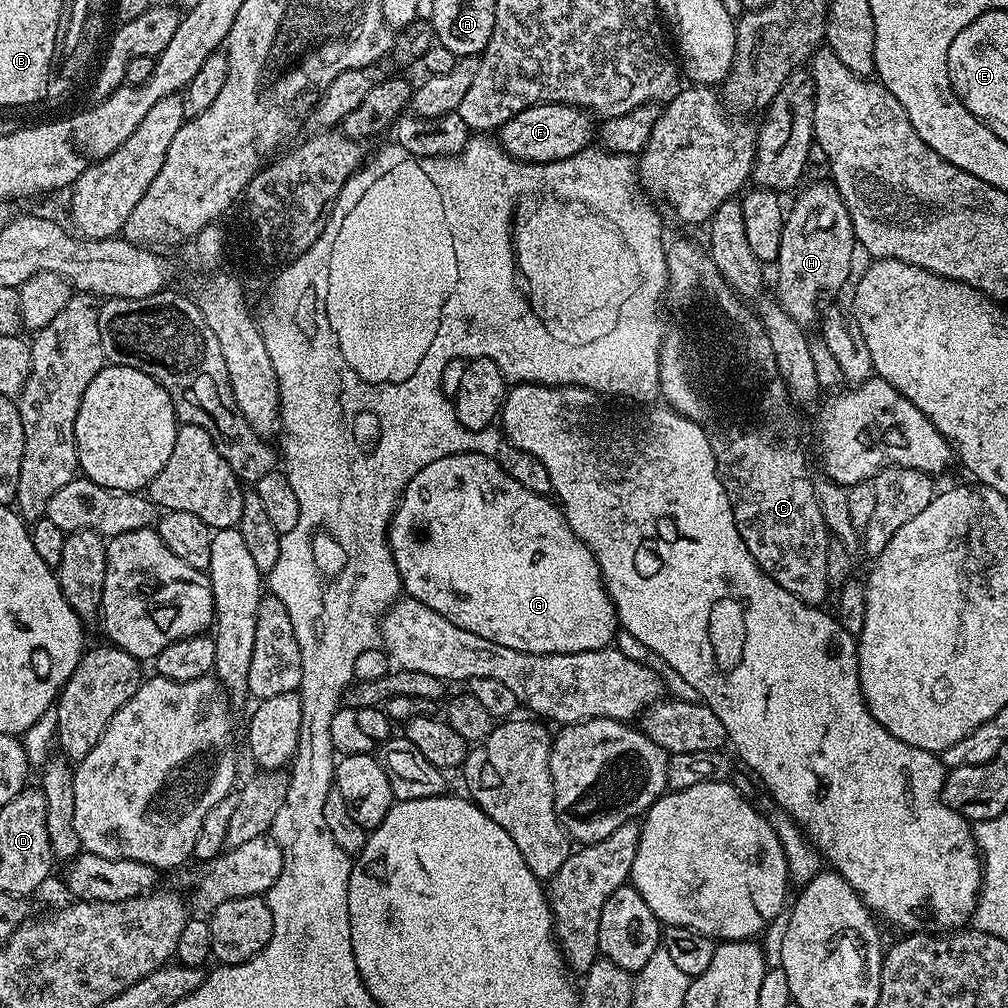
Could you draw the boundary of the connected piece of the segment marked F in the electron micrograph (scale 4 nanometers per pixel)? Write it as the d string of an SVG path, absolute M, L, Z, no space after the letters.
M532 104L516 112L514 118L507 120L498 130L498 143L515 160L525 160L528 164L545 164L551 160L565 160L574 154L585 151L594 140L593 117L585 109L575 108L572 104Z

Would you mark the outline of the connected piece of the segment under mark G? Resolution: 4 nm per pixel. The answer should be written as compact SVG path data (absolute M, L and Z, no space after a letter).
M465 450L453 456L438 458L438 462L430 462L430 466L418 470L418 474L414 474L412 481L405 486L396 513L392 515L392 523L388 525L388 544L392 547L392 561L398 566L403 591L418 602L430 606L430 610L442 614L442 618L454 622L454 626L470 630L470 634L478 634L478 638L490 638L490 642L498 642L498 646L510 646L510 650L537 652L543 656L593 652L607 648L615 641L612 639L618 633L616 607L604 588L594 554L573 536L563 511L548 496L534 494L534 490L526 490L526 486L514 482L514 478L503 472L499 462L491 455L483 456L480 452Z

